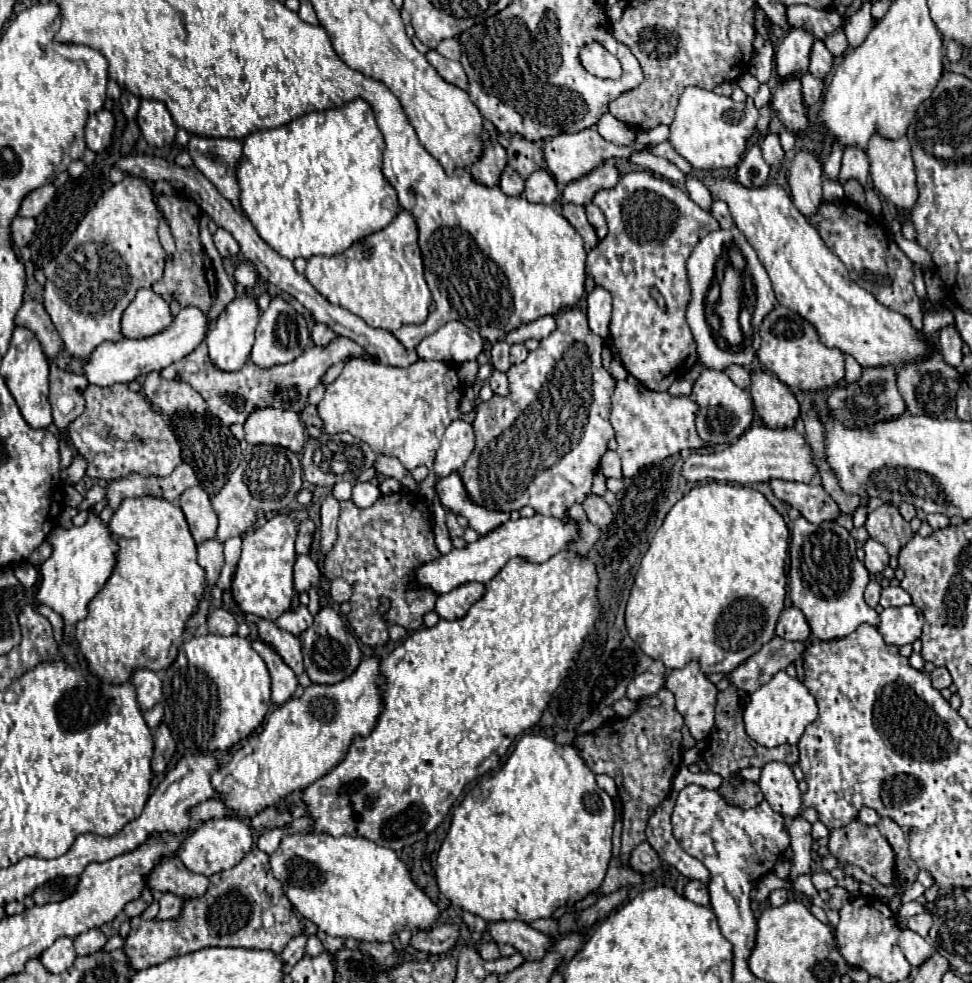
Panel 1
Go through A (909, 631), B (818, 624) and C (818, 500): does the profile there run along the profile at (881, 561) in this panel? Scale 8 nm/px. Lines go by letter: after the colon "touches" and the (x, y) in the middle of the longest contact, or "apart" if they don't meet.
A: apart
B: touches (864, 566)
C: apart

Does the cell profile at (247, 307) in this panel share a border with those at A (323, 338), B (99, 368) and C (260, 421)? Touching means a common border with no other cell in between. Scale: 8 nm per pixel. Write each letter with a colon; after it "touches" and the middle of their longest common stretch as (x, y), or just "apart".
A: apart
B: touches (207, 333)
C: apart

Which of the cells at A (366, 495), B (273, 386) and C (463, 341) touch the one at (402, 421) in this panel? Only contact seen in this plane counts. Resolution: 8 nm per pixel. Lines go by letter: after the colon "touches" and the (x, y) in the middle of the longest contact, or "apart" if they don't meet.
A: apart
B: touches (357, 357)
C: touches (438, 360)

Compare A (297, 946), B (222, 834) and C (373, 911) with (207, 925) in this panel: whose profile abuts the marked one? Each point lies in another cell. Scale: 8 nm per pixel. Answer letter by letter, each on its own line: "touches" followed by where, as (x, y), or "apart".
A: touches (288, 942)
B: touches (233, 865)
C: touches (280, 882)

